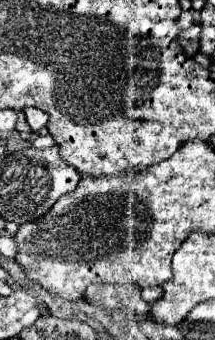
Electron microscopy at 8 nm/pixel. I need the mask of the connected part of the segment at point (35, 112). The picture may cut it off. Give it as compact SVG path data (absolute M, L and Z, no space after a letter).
M26 108L24 114L26 114L26 120L28 120L28 124L30 124L30 128L34 132L38 132L40 128L44 128L46 122L48 122L48 114L42 112L42 110L38 110L38 108Z

